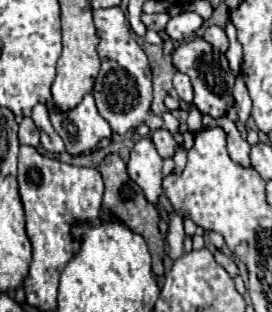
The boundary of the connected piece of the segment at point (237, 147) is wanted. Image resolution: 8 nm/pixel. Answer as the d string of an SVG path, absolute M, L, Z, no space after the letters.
M202 115L202 123L204 123L204 127L222 127L226 131L226 135L228 135L228 153L230 153L230 159L234 163L238 163L238 165L248 165L250 163L250 157L248 157L250 145L248 145L246 139L240 137L234 121L230 121L226 115L218 117L218 119L214 119L210 115Z

